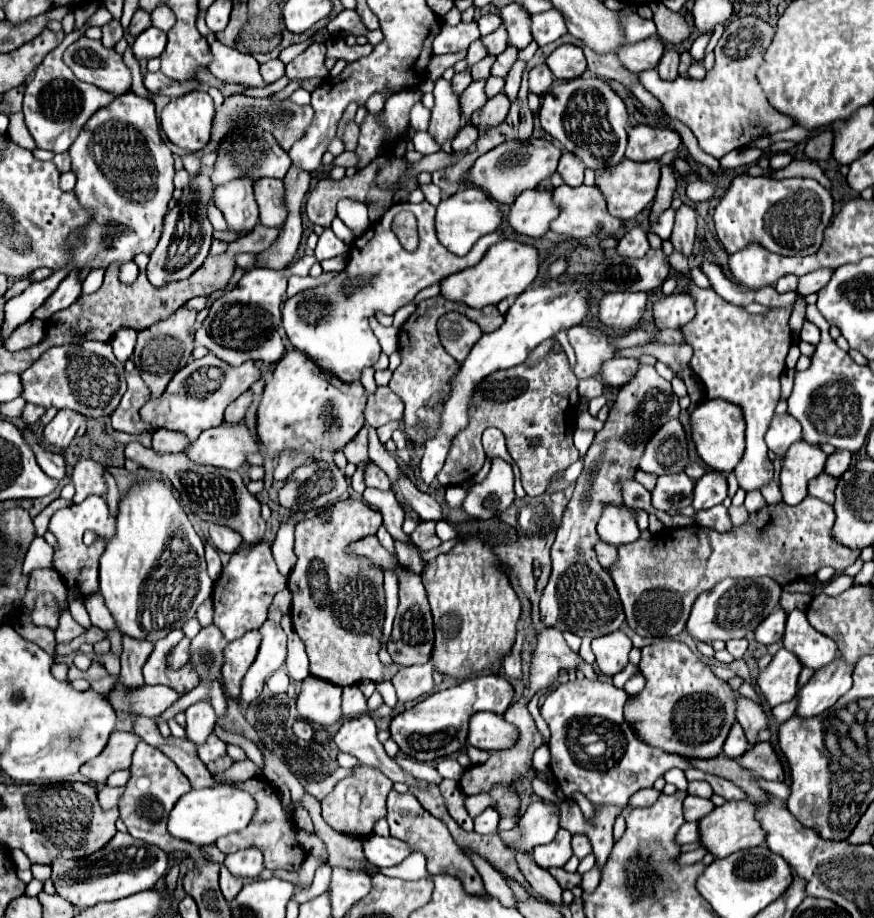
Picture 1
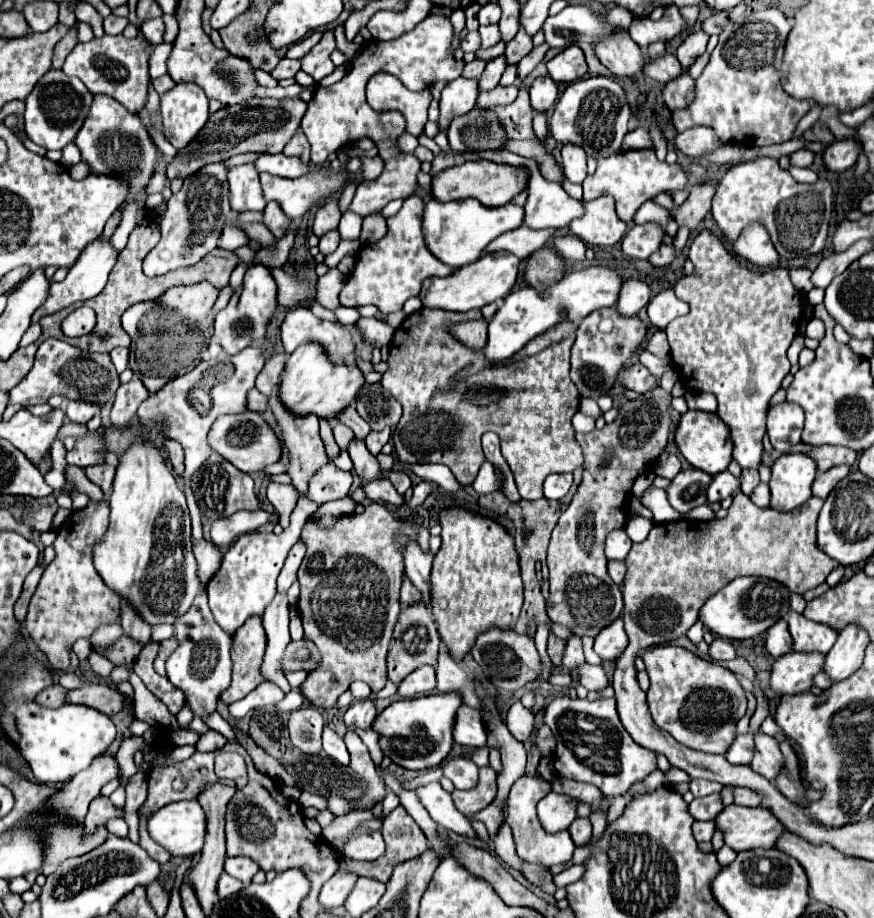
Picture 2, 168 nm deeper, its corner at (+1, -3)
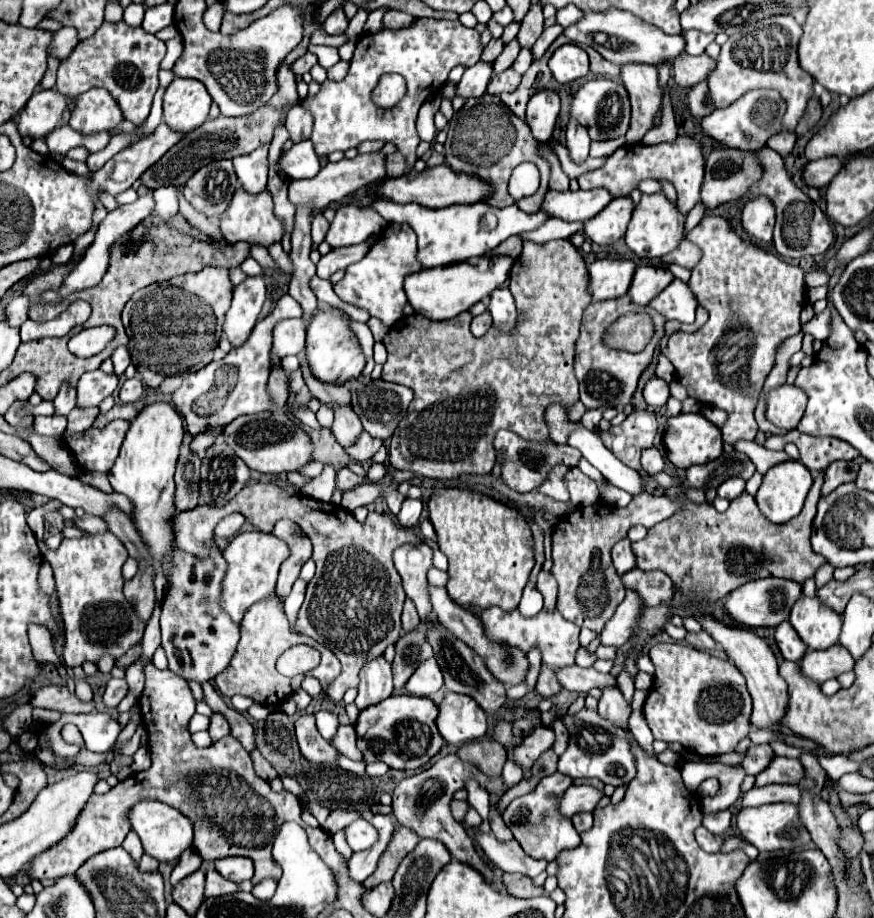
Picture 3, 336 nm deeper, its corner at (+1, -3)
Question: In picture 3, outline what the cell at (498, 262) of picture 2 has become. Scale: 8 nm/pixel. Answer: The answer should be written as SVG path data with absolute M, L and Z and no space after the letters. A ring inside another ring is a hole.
M483 254L483 258L469 258L467 262L459 262L459 266L443 266L429 268L417 274L409 274L405 278L405 294L415 312L423 314L429 320L449 320L457 314L469 310L479 300L489 298L493 290L505 284L513 266L511 256L495 256Z

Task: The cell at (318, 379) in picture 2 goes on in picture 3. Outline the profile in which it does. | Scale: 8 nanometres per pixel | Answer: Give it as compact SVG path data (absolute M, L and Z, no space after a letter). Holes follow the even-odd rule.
M317 310L307 330L305 358L313 376L325 384L347 384L351 378L359 378L365 368L365 356L355 334L349 328L349 318L337 312Z

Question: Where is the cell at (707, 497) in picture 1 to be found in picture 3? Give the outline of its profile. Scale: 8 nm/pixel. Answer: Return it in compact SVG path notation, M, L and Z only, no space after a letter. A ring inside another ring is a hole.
M729 478L729 480L725 480L725 482L717 488L717 496L719 496L719 498L733 500L733 498L737 498L743 490L745 490L743 478Z

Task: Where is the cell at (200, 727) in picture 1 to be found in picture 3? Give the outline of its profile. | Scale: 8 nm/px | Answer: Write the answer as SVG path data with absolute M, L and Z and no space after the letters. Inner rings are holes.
M175 550L175 570L171 570L171 592L163 600L161 632L163 648L169 660L169 670L185 680L199 684L213 680L221 674L239 642L239 624L231 622L223 610L219 610L219 584L227 570L227 562L221 552L215 550L207 560L197 560L193 554Z

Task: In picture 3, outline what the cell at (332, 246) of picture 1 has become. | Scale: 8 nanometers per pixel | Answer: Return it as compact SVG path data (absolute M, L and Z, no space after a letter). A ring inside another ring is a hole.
M345 204L337 210L335 220L325 236L325 242L331 248L351 246L365 242L371 234L381 234L387 226L387 220L375 214L373 210L363 210L361 206Z

